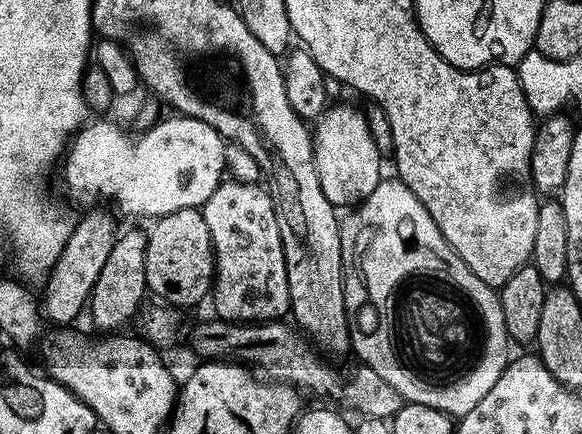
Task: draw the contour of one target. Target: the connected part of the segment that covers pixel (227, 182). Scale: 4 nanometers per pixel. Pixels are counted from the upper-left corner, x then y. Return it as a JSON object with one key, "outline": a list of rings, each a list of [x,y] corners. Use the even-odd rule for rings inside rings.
{"outline":[[[231,177],[223,178],[222,184],[201,205],[201,213],[212,233],[214,250],[214,285],[212,300],[219,320],[227,323],[264,323],[278,321],[290,309],[288,273],[284,261],[284,245],[280,241],[280,225],[276,225],[274,199],[269,190],[258,183],[245,183]]]}

